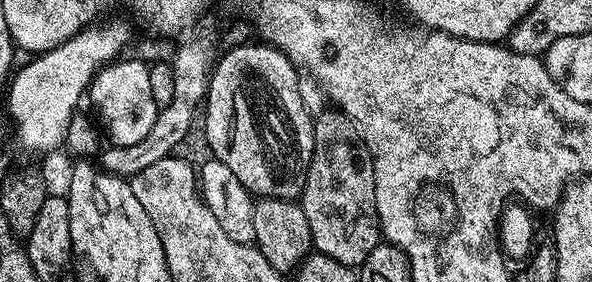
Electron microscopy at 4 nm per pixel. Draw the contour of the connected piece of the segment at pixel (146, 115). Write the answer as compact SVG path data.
M116 59L110 65L104 65L91 81L89 90L89 101L91 97L96 111L99 112L98 120L105 130L106 140L112 145L128 145L145 139L161 108L153 103L148 62L123 60Z

